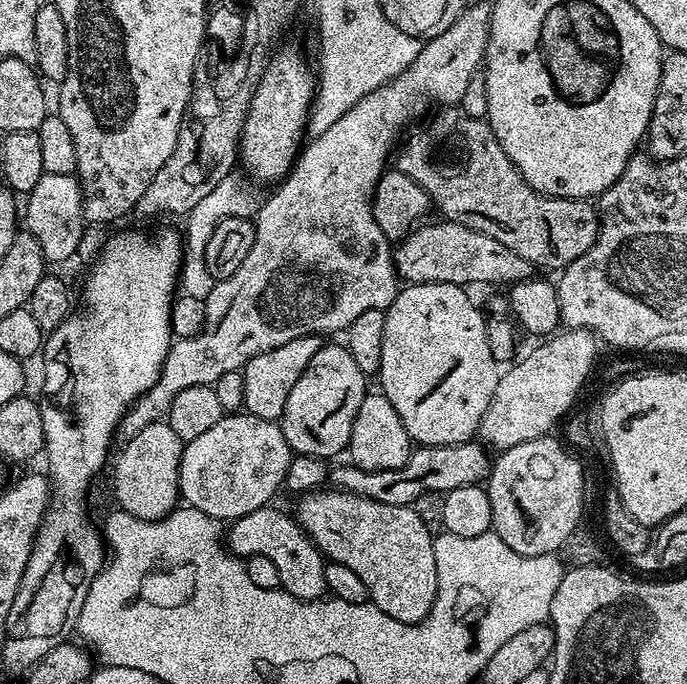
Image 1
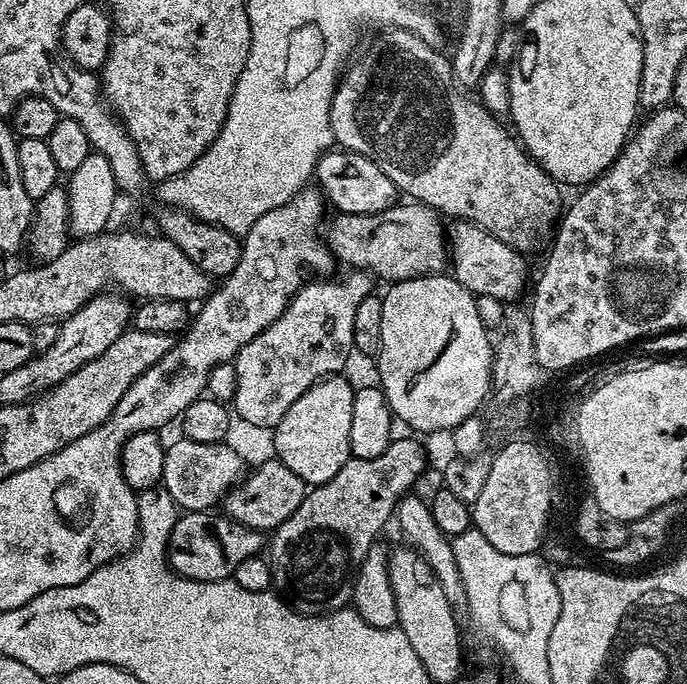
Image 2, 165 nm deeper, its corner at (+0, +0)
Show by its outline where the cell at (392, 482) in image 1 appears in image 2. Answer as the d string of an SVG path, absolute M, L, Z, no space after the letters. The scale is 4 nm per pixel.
M396 438L393 439L389 448L382 450L382 454L378 454L378 458L350 458L346 462L346 466L342 466L342 470L338 470L338 474L334 474L334 478L330 478L330 482L315 485L305 495L302 506L298 506L298 510L294 510L294 514L290 514L290 518L286 518L286 522L279 524L271 533L270 548L272 544L272 556L270 555L270 563L272 565L272 582L275 591L283 594L288 603L304 616L325 616L327 612L336 612L339 608L349 607L352 603L352 591L354 590L354 582L356 581L356 571L362 566L366 554L377 543L376 535L379 534L380 528L384 528L387 524L390 524L401 498L411 493L412 483L416 481L418 474L424 472L425 467L426 461L424 461L423 446L416 440L400 440L400 438Z

